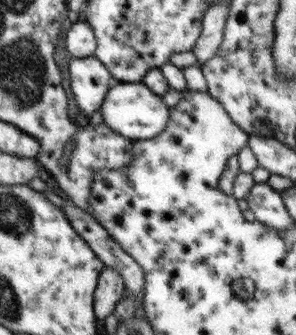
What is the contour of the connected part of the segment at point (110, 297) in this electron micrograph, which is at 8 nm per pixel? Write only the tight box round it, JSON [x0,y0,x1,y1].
[93,266,126,319]

